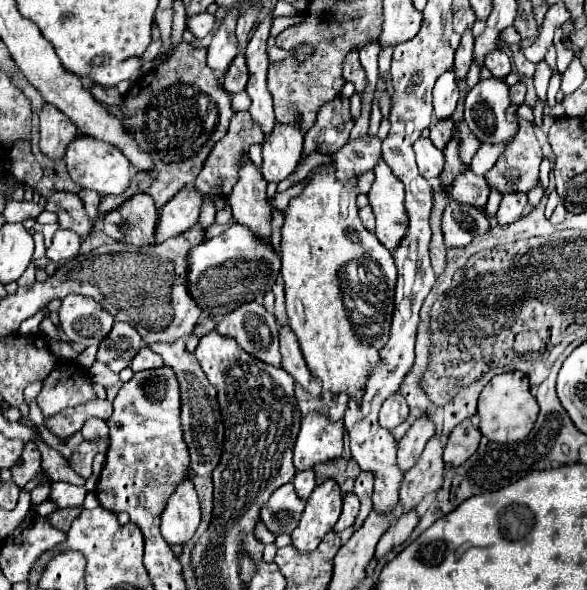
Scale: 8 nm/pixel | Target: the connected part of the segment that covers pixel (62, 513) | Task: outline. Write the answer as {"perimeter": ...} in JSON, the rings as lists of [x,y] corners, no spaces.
{"perimeter":[[[82,507],[58,509],[58,511],[54,511],[48,519],[50,519],[50,523],[52,523],[54,527],[58,527],[58,529],[62,529],[62,531],[68,531],[68,529],[70,529],[70,523],[80,515],[80,511],[82,511]]]}

